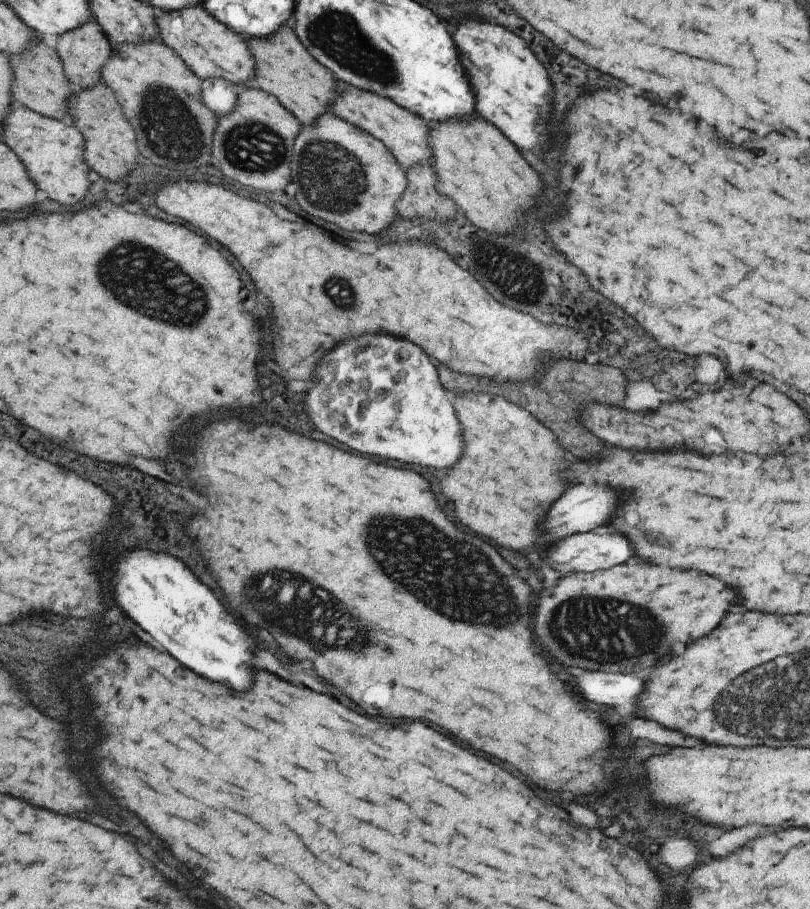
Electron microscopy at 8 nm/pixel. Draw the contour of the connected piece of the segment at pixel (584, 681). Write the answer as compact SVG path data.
M589 672L575 678L577 690L585 700L603 706L633 704L637 694L643 690L643 680L635 674L611 674L611 672Z

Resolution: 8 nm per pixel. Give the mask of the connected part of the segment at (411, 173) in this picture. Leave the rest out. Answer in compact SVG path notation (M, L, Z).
M417 164L405 172L407 184L401 196L395 202L396 212L403 218L433 218L443 220L455 212L451 199L439 193L435 188L435 173L432 166Z

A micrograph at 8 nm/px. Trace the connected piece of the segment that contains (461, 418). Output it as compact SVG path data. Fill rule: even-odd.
M489 391L463 392L450 395L451 408L455 418L459 421L459 428L463 435L461 458L441 480L441 494L447 500L455 500L455 516L463 526L469 526L475 534L489 538L501 548L509 548L513 552L531 552L535 548L537 536L537 550L543 552L547 544L541 540L539 522L547 514L547 508L553 500L557 500L565 490L565 470L569 462L563 456L563 448L557 444L555 436L541 426L541 423L524 408L509 402L503 396Z

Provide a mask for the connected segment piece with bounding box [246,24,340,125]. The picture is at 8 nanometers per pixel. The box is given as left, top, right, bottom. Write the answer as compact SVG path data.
M287 24L279 26L267 38L246 38L246 41L247 50L255 62L253 86L275 96L279 104L291 112L301 125L307 125L317 120L317 116L321 116L323 112L329 111L329 102L335 98L335 94L340 94L335 86L334 74L303 48Z

